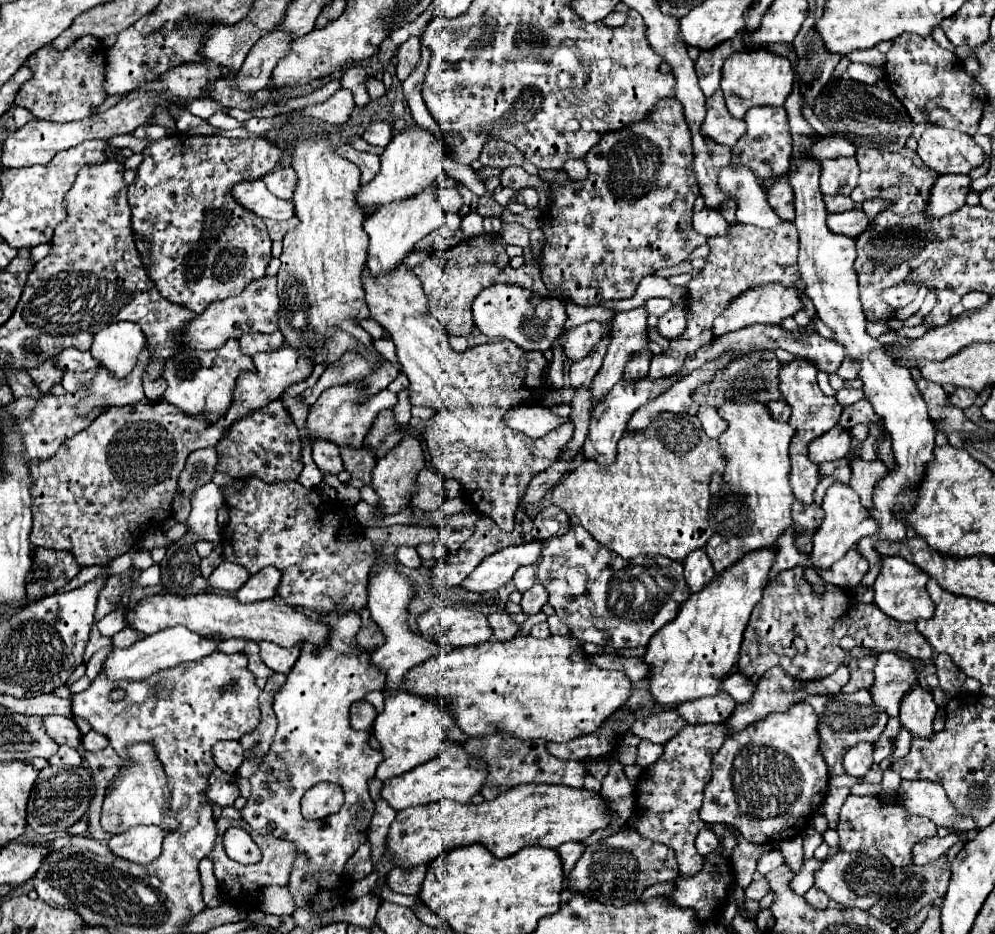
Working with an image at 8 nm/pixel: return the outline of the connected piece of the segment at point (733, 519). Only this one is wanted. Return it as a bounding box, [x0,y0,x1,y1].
[706,401,794,573]

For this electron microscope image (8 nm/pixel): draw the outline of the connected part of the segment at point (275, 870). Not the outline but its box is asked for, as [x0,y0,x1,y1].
[208,817,296,909]

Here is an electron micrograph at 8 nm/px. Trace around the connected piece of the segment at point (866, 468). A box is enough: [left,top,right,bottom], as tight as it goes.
[850,457,888,511]

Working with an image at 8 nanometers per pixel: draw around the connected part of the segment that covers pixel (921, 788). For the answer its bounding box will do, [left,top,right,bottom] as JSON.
[896,779,976,831]

